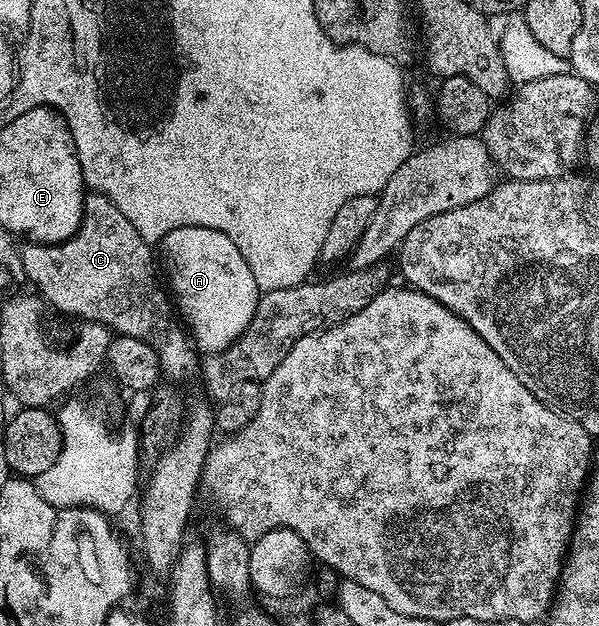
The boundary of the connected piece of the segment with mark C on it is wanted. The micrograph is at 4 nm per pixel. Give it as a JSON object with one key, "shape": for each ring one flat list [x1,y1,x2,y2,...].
{"shape":[[99,193,85,194,80,228,66,241,28,243,25,248,20,251,22,275,37,287,33,288,45,304,53,303,62,314,77,315,77,320,101,323,116,335,138,337,138,341,146,341,146,345,158,353,161,372,167,378,169,375,172,379,184,379,191,371,193,374,197,370,198,352,174,314,169,292,162,283,160,288,156,280,153,248,140,236,138,229,134,229,134,225,130,225,130,221,118,213,118,209,106,196]]}

